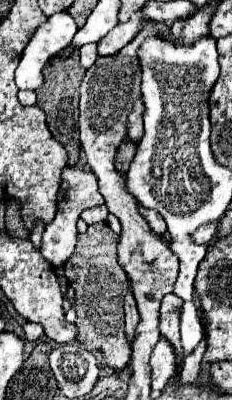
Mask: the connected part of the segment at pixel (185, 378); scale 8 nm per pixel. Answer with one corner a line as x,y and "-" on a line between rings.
202,340
202,342
198,344
198,348
182,362
180,374
178,374
178,382
180,382
180,384
194,384
194,382
196,382
204,352
206,352
206,340

